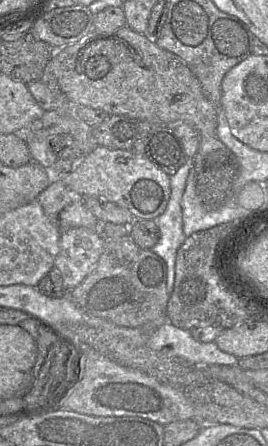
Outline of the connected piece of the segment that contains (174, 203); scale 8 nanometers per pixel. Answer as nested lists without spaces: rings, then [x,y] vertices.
[[[187,158],[186,163],[170,176],[170,197],[165,211],[153,221],[159,229],[159,240],[150,249],[166,264],[166,288],[170,295],[175,283],[176,253],[187,238],[183,233],[181,201],[185,191],[192,160]]]

